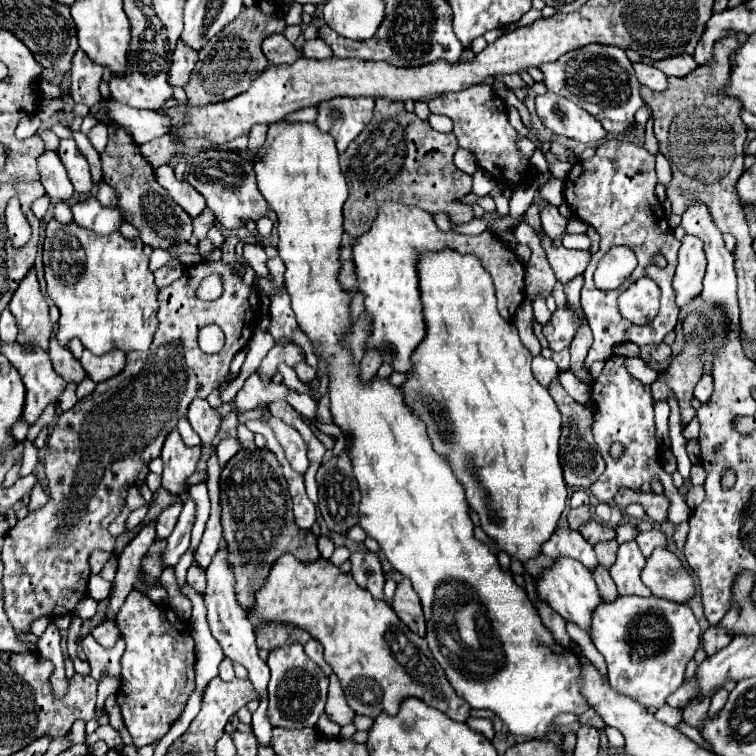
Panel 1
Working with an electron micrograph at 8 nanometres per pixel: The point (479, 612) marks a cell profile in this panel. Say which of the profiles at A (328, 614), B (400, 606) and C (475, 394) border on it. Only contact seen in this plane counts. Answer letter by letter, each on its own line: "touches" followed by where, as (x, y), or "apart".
A: touches (445, 674)
B: touches (420, 602)
C: touches (432, 446)

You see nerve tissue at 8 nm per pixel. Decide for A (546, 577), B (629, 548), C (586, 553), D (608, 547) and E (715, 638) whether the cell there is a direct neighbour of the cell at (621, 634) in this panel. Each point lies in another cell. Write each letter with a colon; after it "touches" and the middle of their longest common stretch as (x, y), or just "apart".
A: touches (592, 614)
B: touches (635, 595)
C: apart
D: apart
E: touches (700, 641)

